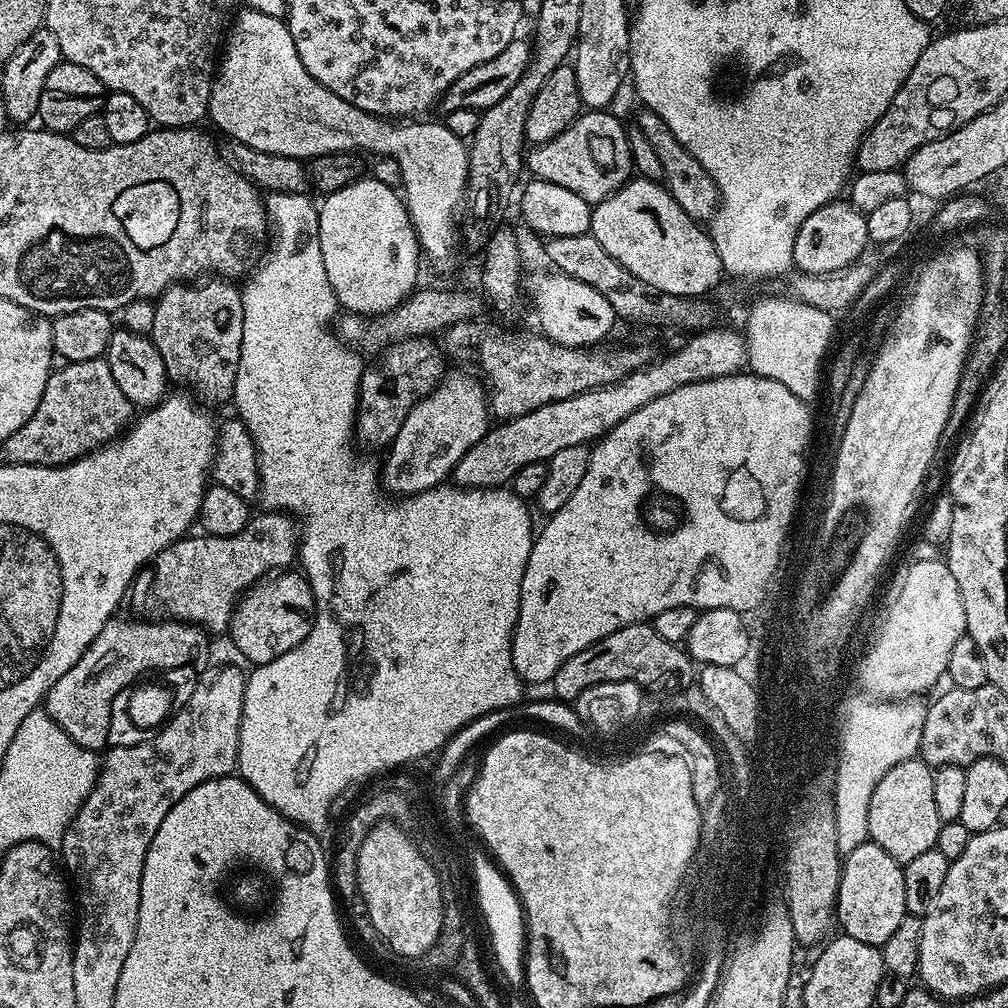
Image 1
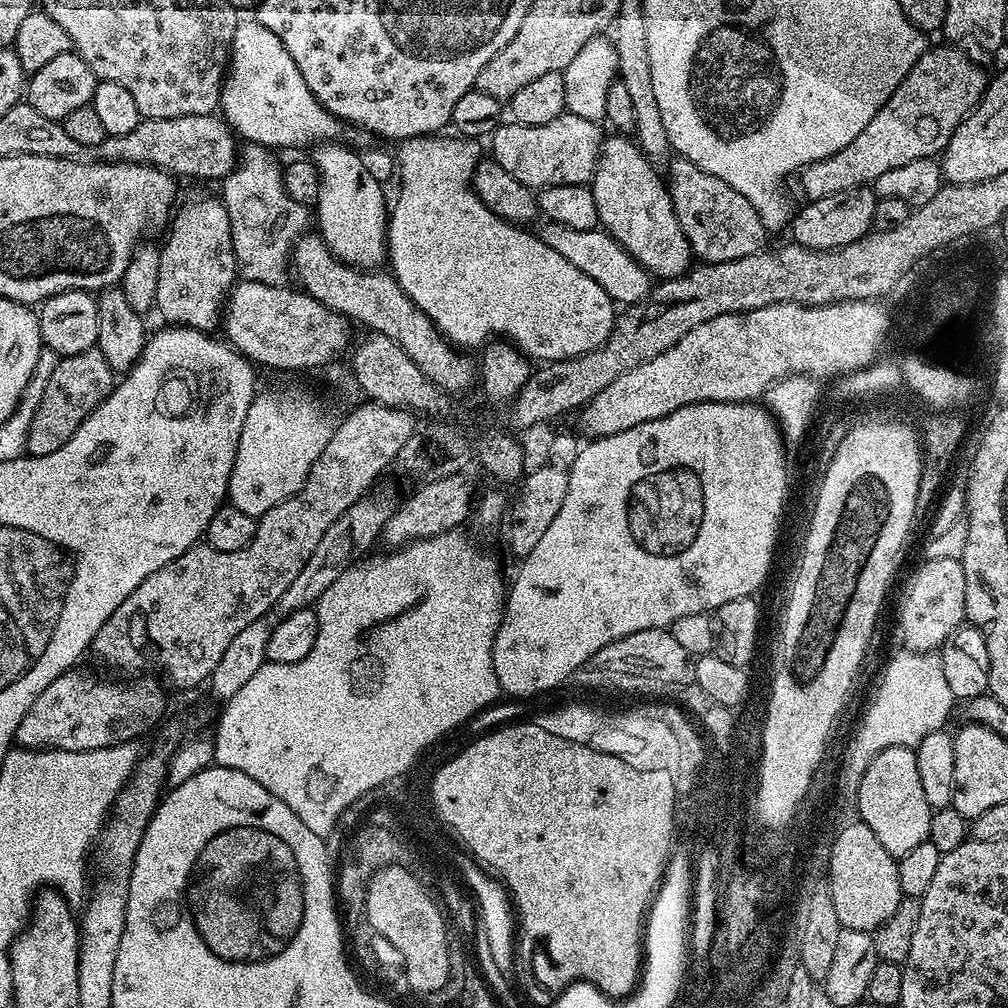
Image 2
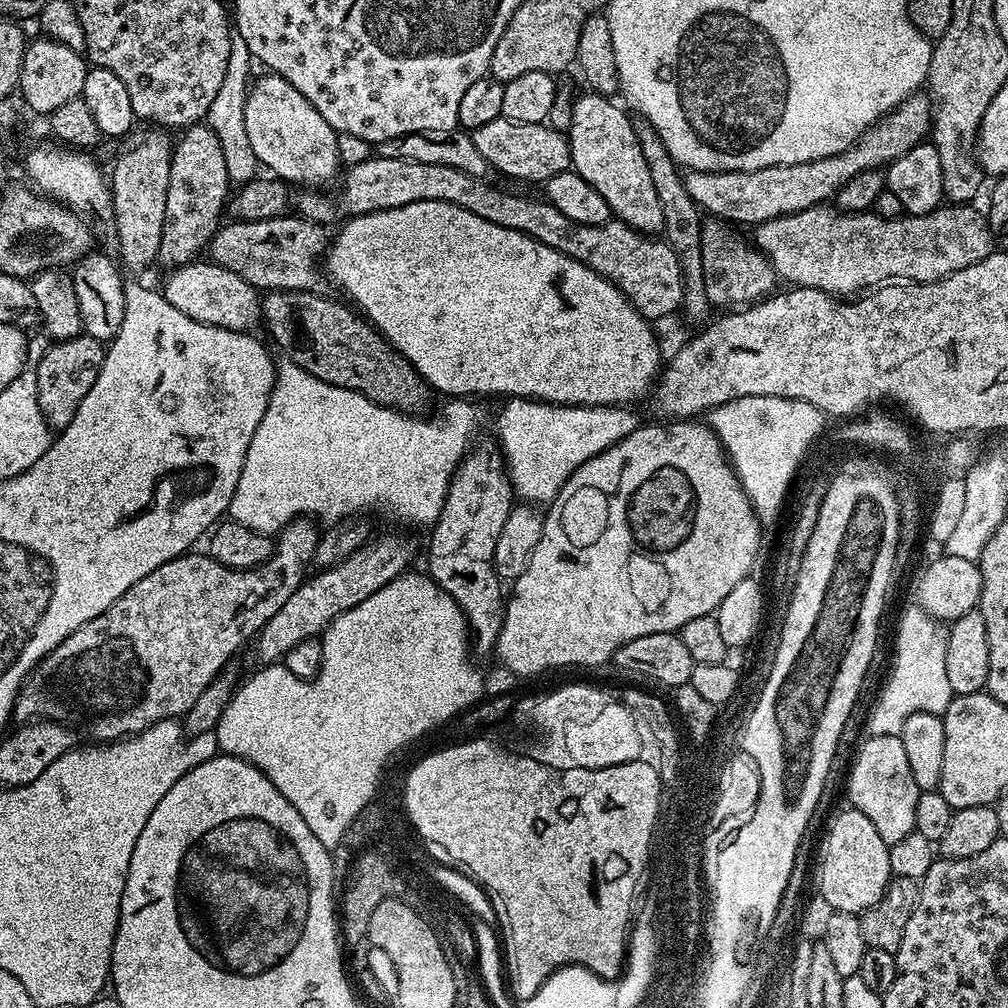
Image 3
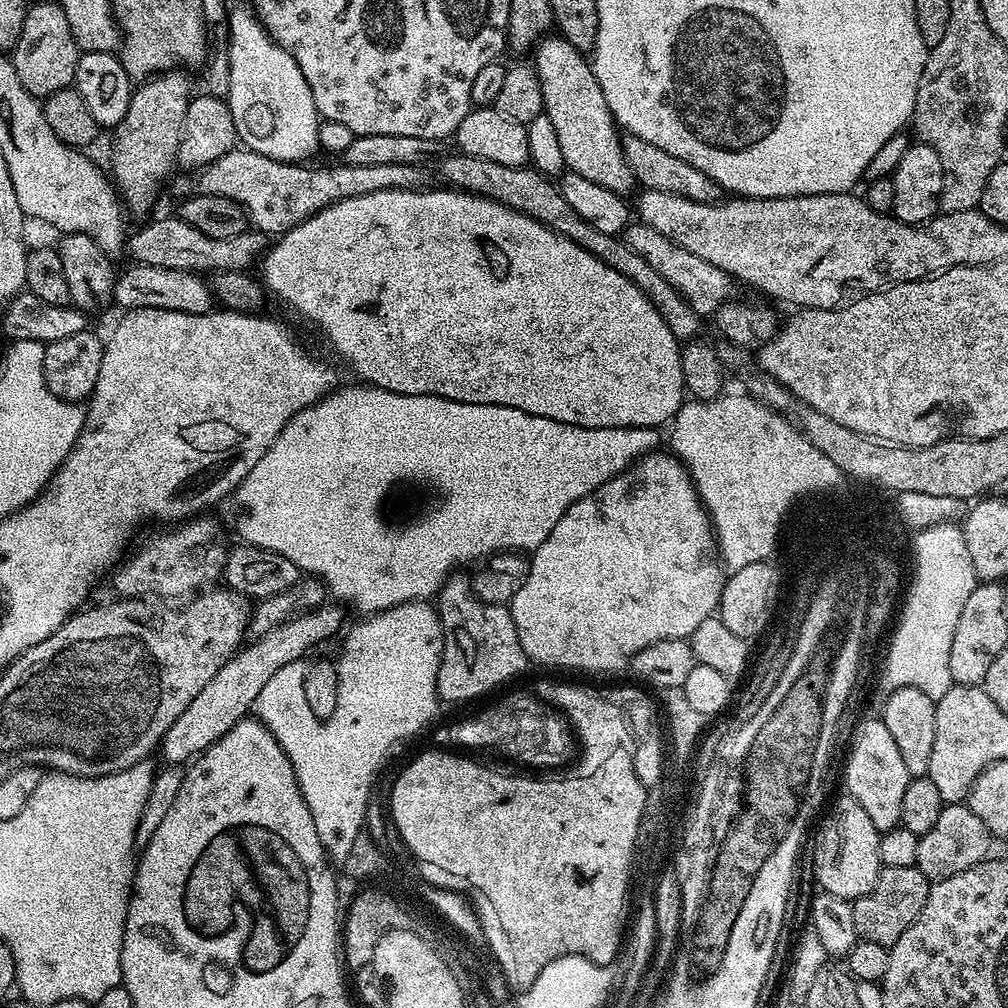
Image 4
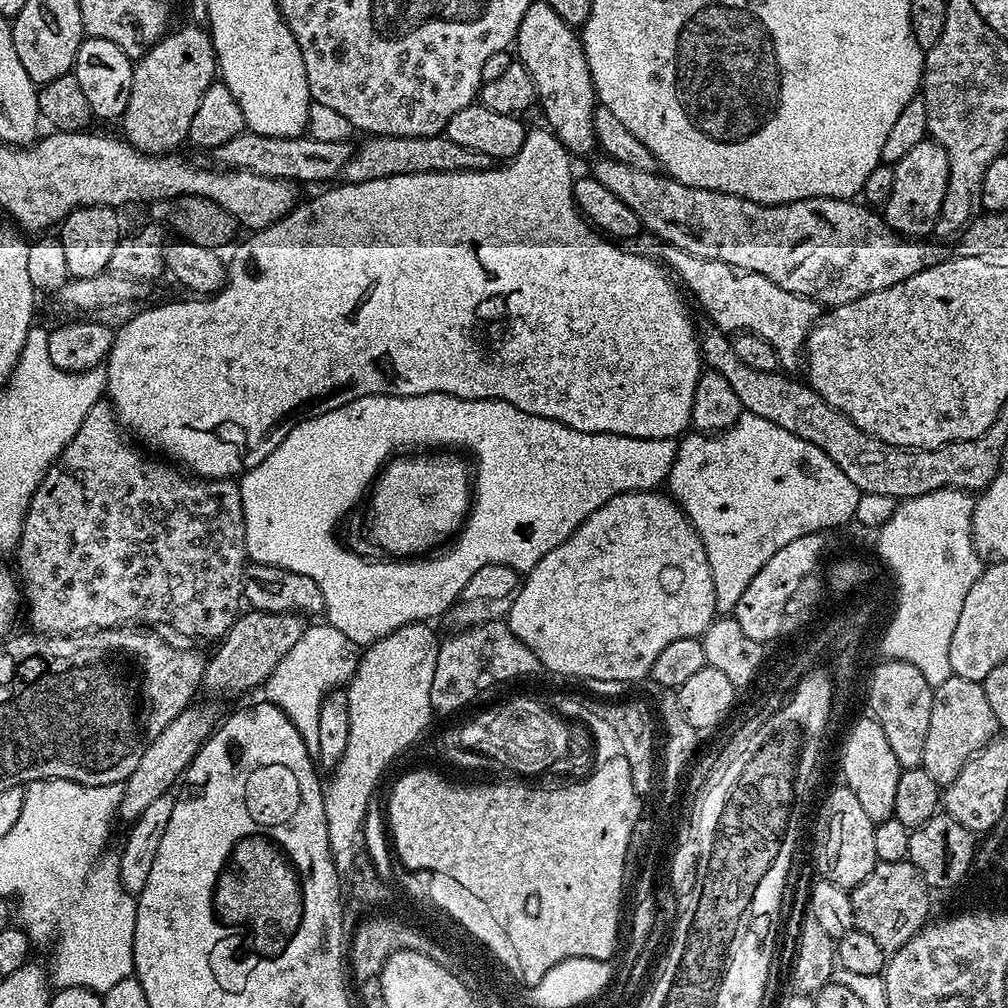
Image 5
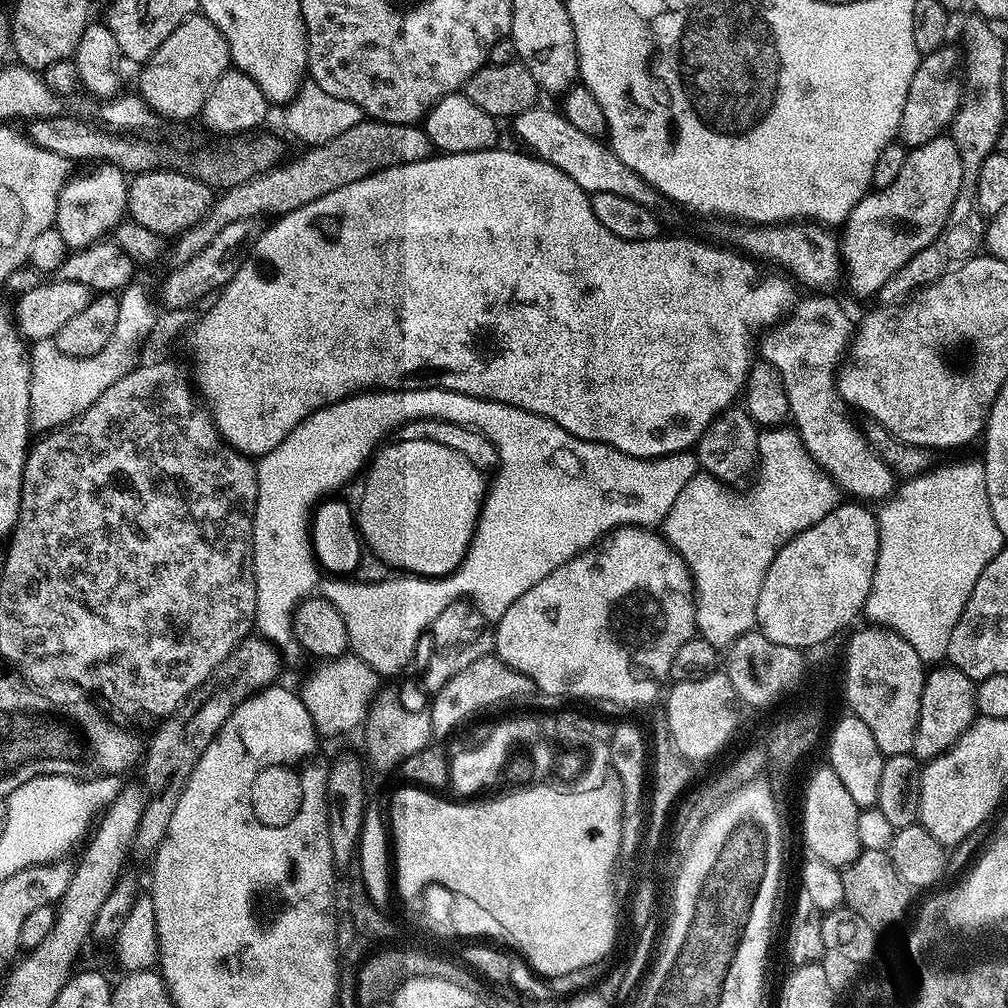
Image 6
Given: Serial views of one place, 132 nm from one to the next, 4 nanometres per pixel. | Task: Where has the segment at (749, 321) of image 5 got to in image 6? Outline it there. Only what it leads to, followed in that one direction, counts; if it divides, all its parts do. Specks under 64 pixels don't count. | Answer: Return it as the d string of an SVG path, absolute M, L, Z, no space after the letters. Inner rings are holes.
M808 294L808 297L806 297L805 300L804 297L797 299L792 310L779 322L772 324L771 327L763 333L763 335L764 334L765 336L760 340L759 355L770 366L774 366L774 370L778 370L778 374L782 378L782 386L786 386L786 398L788 399L788 411L790 413L791 423L794 425L796 431L799 432L808 453L810 453L814 460L818 462L820 468L827 473L828 477L830 477L831 480L840 487L841 493L848 495L849 492L849 494L852 495L849 497L855 498L860 502L872 502L868 500L878 500L877 502L880 502L885 498L892 496L894 492L894 483L892 484L892 480L894 481L894 473L892 469L888 467L888 464L881 459L881 457L872 448L872 445L869 444L867 435L865 435L863 431L860 433L859 430L856 429L855 424L844 414L844 411L846 411L846 405L841 399L839 392L836 390L838 367L842 362L842 357L849 351L852 337L854 335L854 320L852 324L851 318L848 317L847 310L844 309L834 297L832 297L832 294Z

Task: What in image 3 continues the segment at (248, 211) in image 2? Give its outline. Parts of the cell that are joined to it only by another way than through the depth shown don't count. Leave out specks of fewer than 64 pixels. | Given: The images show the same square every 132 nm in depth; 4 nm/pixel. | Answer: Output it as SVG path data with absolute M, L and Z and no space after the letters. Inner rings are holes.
M233 35L230 62L226 62L226 78L222 78L222 86L218 89L218 94L206 117L208 127L214 130L214 134L218 134L218 142L222 142L222 158L226 158L228 179L232 182L247 182L257 175L258 161L254 150L250 148L250 138L246 135L244 113L250 77L253 75L252 68L254 69L254 61L246 42L242 42L240 36Z

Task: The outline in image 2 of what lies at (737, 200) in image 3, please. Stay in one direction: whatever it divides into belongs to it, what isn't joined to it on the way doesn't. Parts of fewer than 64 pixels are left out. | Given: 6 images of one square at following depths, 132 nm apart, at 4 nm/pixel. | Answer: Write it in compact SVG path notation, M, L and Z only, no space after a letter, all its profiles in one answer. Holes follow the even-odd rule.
M944 46L948 48L929 47L920 57L918 62L906 74L906 78L890 94L890 98L870 118L870 123L850 142L850 146L842 146L830 158L819 160L813 164L808 164L798 176L800 188L804 191L805 201L826 198L830 194L838 194L841 190L854 190L865 186L875 185L881 174L886 174L886 170L895 170L897 166L906 166L906 162L914 162L918 158L932 158L943 153L949 138L954 134L954 130L964 121L964 117L980 103L984 89L988 86L989 77L984 76L984 72L968 56L963 56L959 52L959 47Z

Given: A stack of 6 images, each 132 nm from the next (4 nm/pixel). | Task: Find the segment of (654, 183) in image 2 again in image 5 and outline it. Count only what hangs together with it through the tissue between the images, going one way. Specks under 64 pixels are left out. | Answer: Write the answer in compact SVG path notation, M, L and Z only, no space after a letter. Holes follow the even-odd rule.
M533 2L518 26L514 52L532 76L538 108L544 111L547 127L557 141L576 158L587 152L595 153L598 148L594 130L594 110L598 107L596 87L592 84L590 66L577 29L562 22L547 2Z

